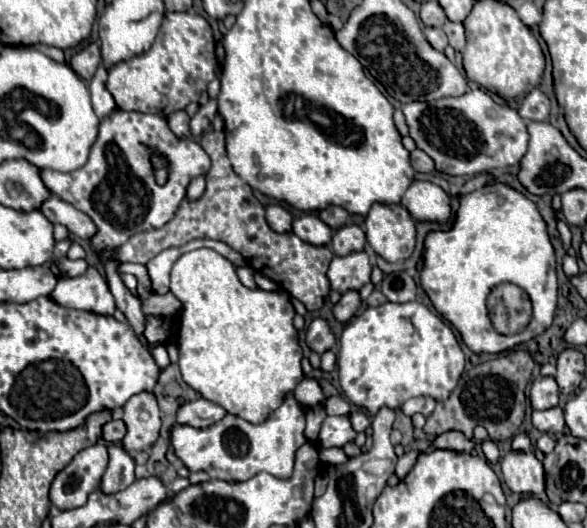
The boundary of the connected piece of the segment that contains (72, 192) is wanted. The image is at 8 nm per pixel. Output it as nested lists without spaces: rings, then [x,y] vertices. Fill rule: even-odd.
[[[114,110],[110,116],[100,120],[98,138],[90,148],[88,162],[74,170],[74,172],[54,172],[54,170],[40,170],[42,182],[60,200],[72,204],[76,210],[88,214],[96,224],[96,234],[90,238],[92,250],[98,254],[106,268],[106,280],[110,292],[116,298],[116,308],[124,312],[128,324],[140,336],[140,342],[146,344],[142,330],[144,330],[144,314],[140,308],[138,296],[134,296],[122,282],[116,258],[102,256],[104,250],[114,250],[122,246],[130,236],[154,230],[164,226],[176,212],[178,204],[186,196],[186,186],[194,176],[206,174],[210,170],[210,158],[194,140],[184,140],[172,134],[166,120],[154,114],[142,112],[124,112]],[[158,150],[170,162],[170,178],[164,186],[158,186],[152,176],[150,154]]]

